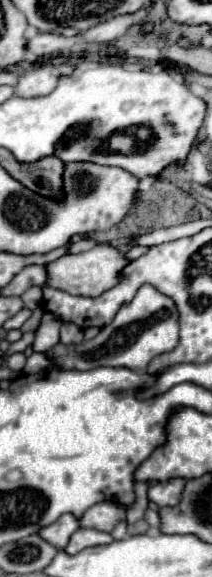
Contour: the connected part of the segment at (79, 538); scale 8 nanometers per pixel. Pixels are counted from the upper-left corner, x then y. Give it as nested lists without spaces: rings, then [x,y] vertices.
[[[81,527],[79,531],[73,533],[73,537],[71,537],[71,541],[69,541],[69,545],[67,545],[65,551],[67,551],[69,555],[75,555],[75,553],[79,553],[79,551],[85,549],[85,547],[93,547],[93,545],[109,545],[111,541],[113,541],[113,537],[111,537],[109,533],[105,533],[105,531]]]

